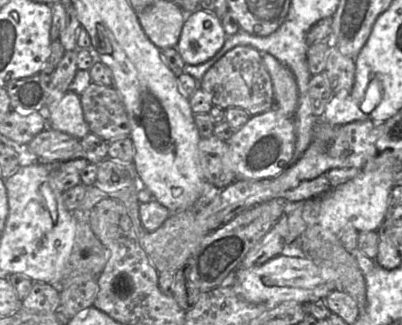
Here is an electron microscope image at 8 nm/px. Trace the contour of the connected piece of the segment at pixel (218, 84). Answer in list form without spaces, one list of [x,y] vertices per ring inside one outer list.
[[[240,45],[226,52],[208,69],[198,87],[209,94],[213,105],[223,109],[242,108],[251,116],[273,108],[275,103],[272,80],[262,53],[251,46]]]

